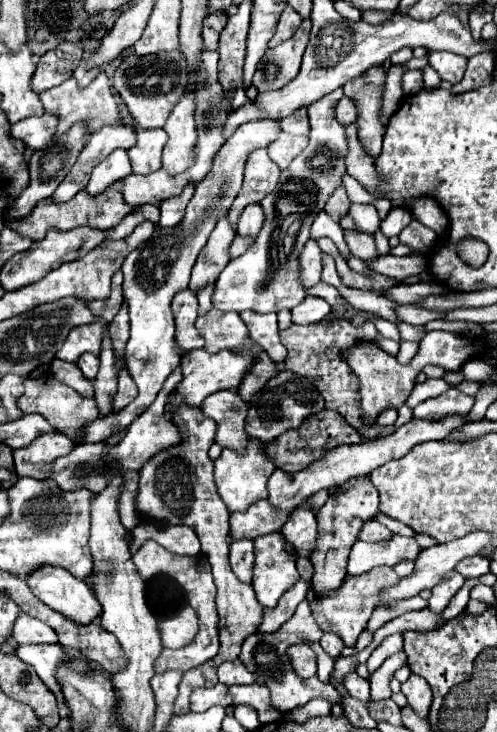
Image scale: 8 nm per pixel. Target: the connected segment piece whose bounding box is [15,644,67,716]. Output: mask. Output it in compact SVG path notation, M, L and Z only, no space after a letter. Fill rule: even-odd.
M17 644L15 654L29 666L35 668L37 676L47 684L47 688L57 696L61 714L67 716L65 700L61 694L61 686L55 680L55 668L61 660L67 658L63 648L59 644Z

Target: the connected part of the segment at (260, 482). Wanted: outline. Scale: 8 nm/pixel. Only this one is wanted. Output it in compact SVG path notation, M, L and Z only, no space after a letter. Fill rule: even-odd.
M249 438L245 452L223 448L223 454L215 460L215 484L229 512L245 512L253 502L267 498L267 480L273 472L275 472L275 464L265 454L265 446L261 444L261 440Z

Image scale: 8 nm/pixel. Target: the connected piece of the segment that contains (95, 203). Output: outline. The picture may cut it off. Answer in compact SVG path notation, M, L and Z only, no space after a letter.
M113 184L109 190L105 190L97 198L93 198L85 190L81 190L79 194L73 196L73 200L69 200L65 204L53 204L51 200L41 200L37 204L37 208L27 218L17 220L17 222L9 222L9 226L17 228L17 232L21 232L23 236L27 236L31 240L41 240L41 238L45 238L47 230L51 230L51 228L73 230L73 228L79 228L79 226L89 226L89 228L95 228L95 230L109 230L109 228L117 226L133 210L135 210L133 206L125 204L119 184Z

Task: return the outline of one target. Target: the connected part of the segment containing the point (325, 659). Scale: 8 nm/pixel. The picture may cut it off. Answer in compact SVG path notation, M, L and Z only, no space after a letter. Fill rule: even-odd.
M319 642L311 644L311 648L317 652L317 678L321 682L329 682L329 674L333 672L333 664L335 664L335 658L331 658L329 654L325 654L325 650L319 646Z

